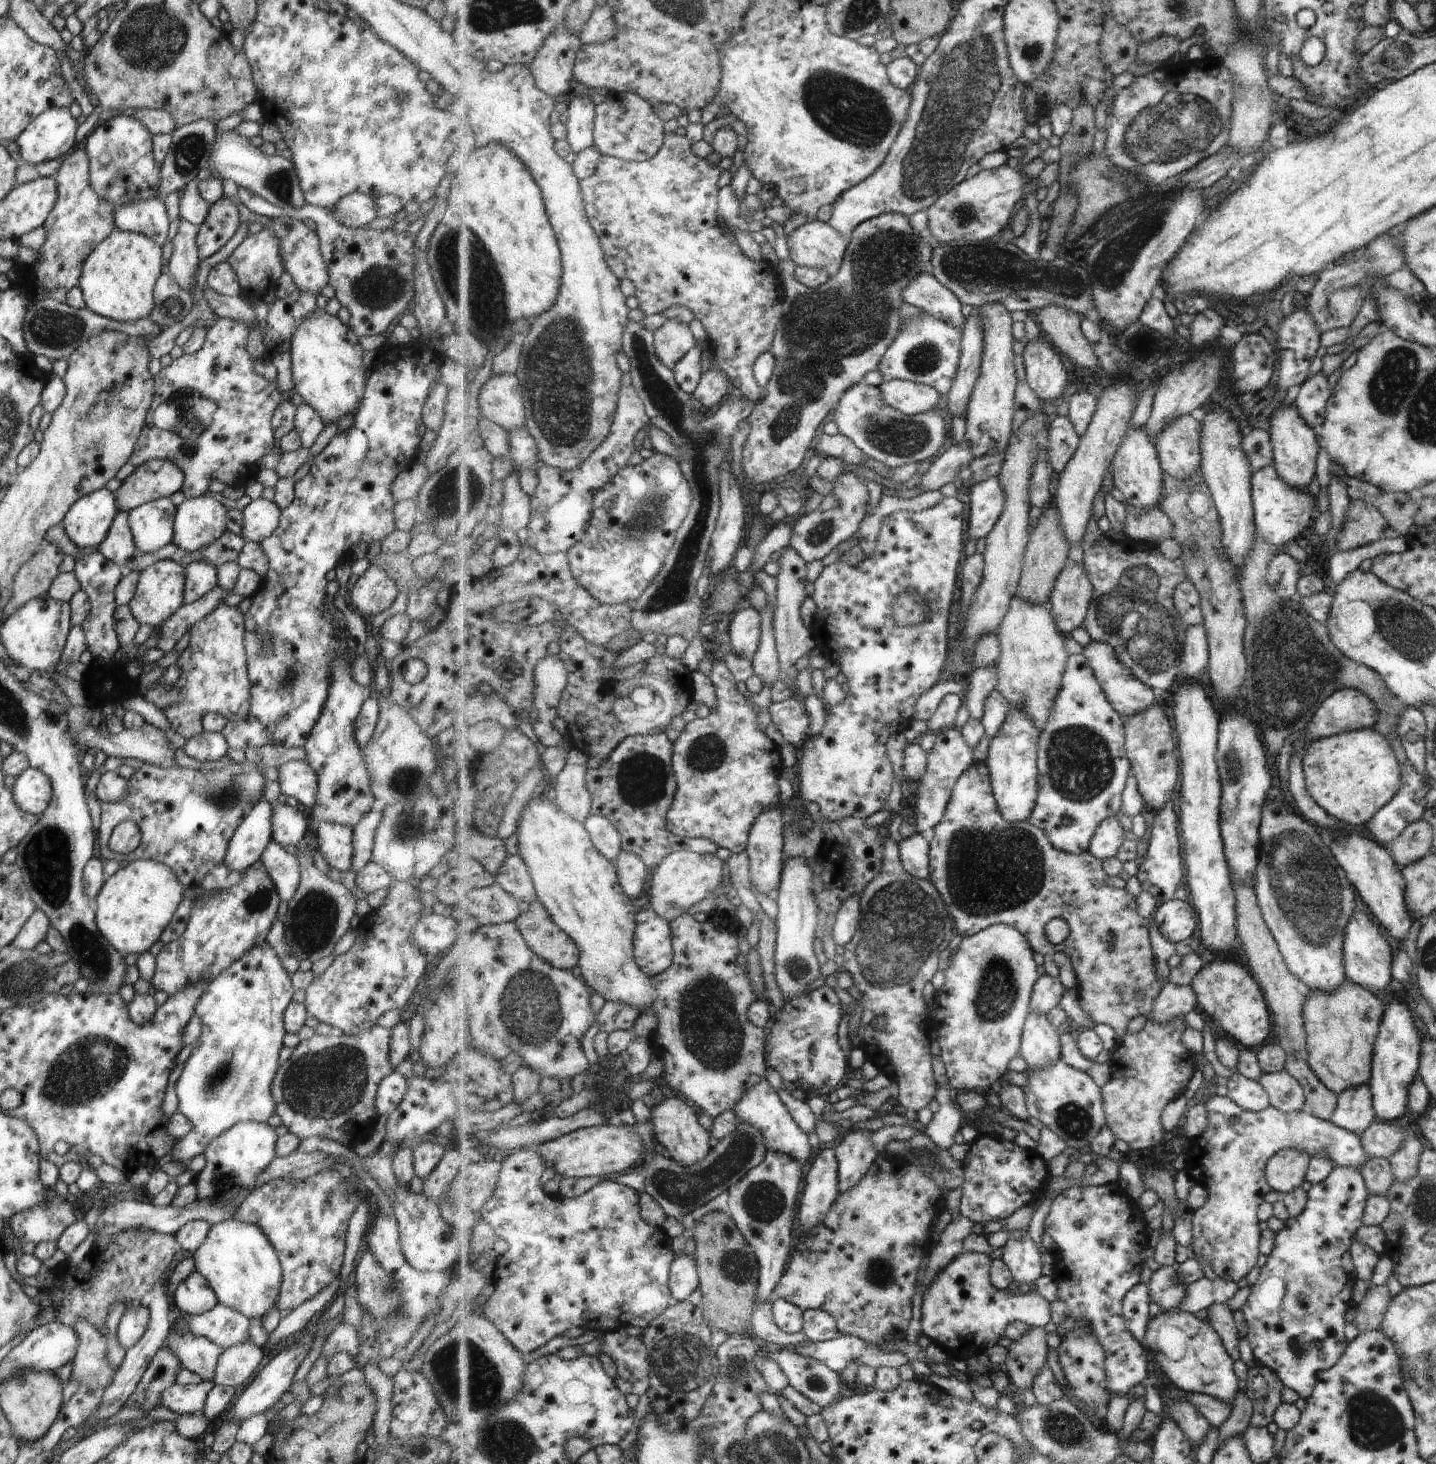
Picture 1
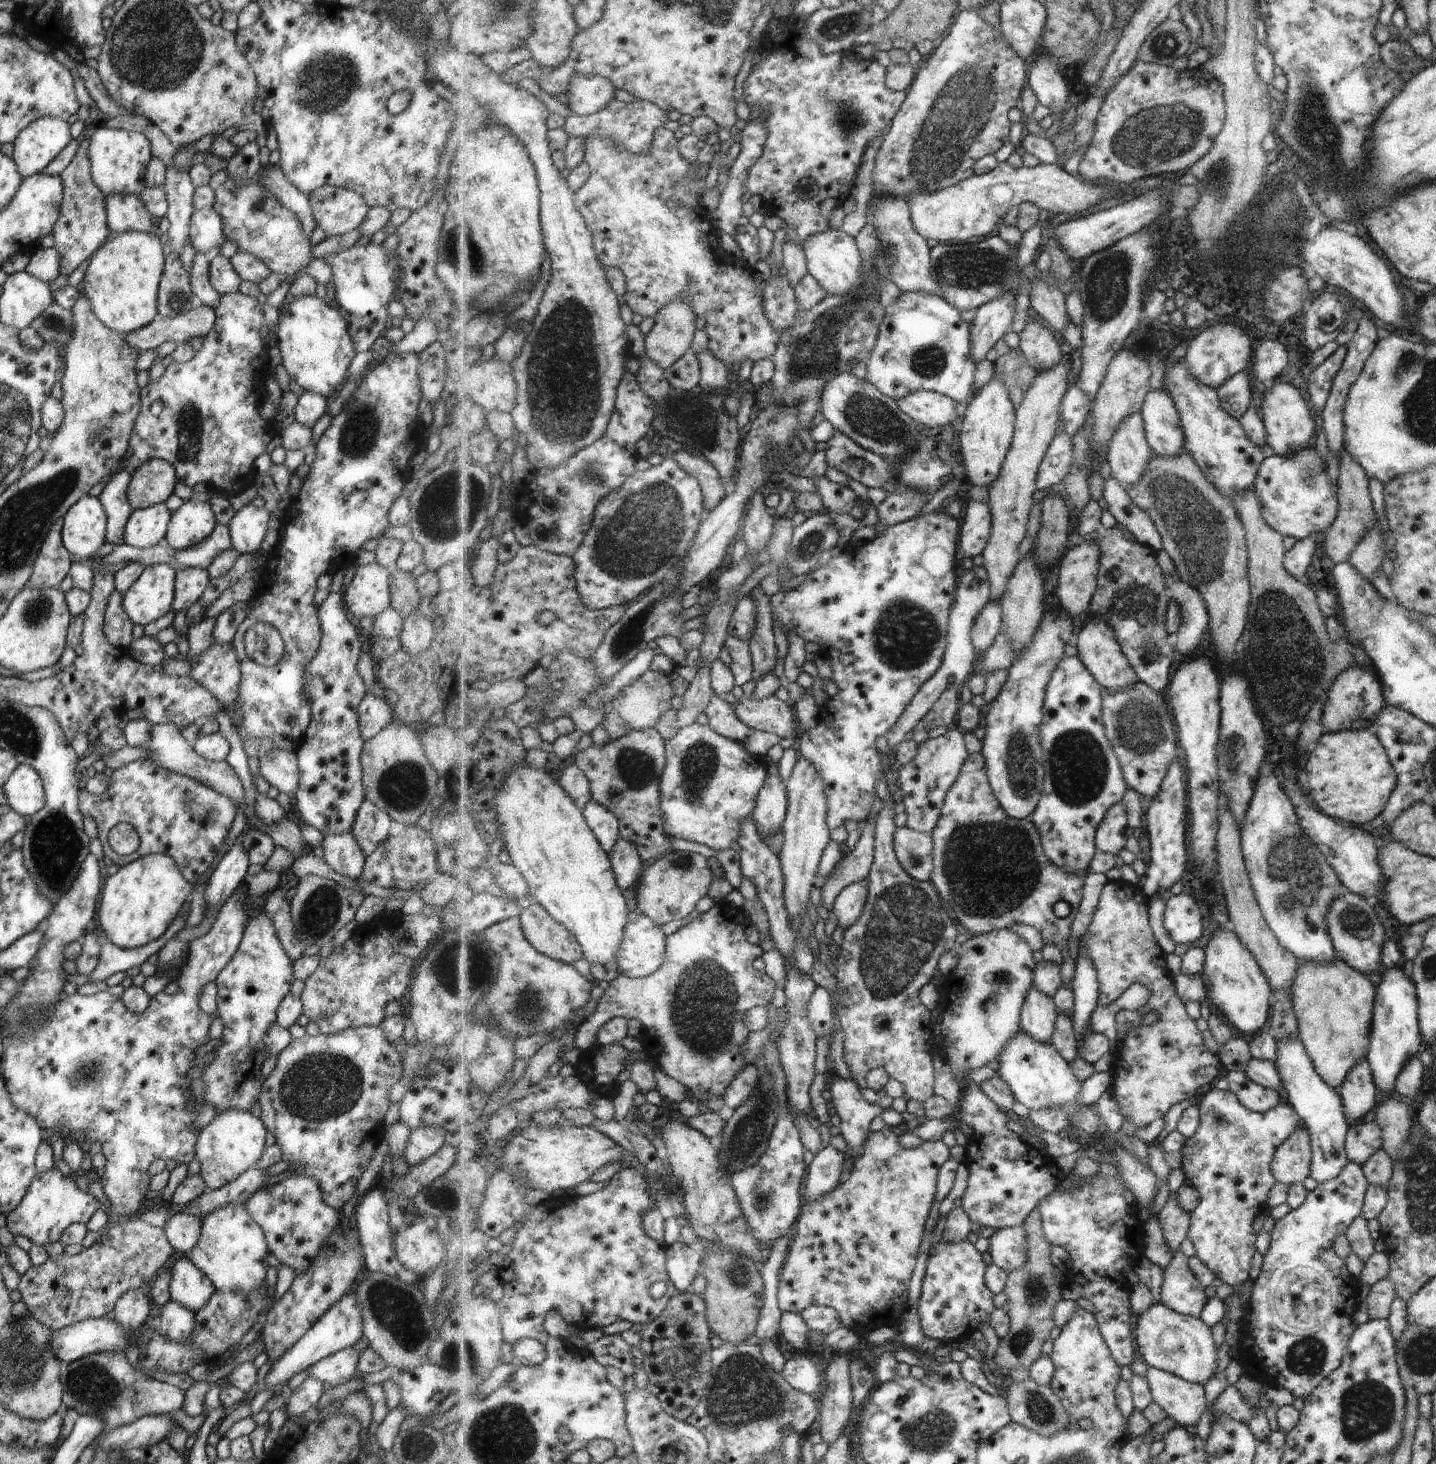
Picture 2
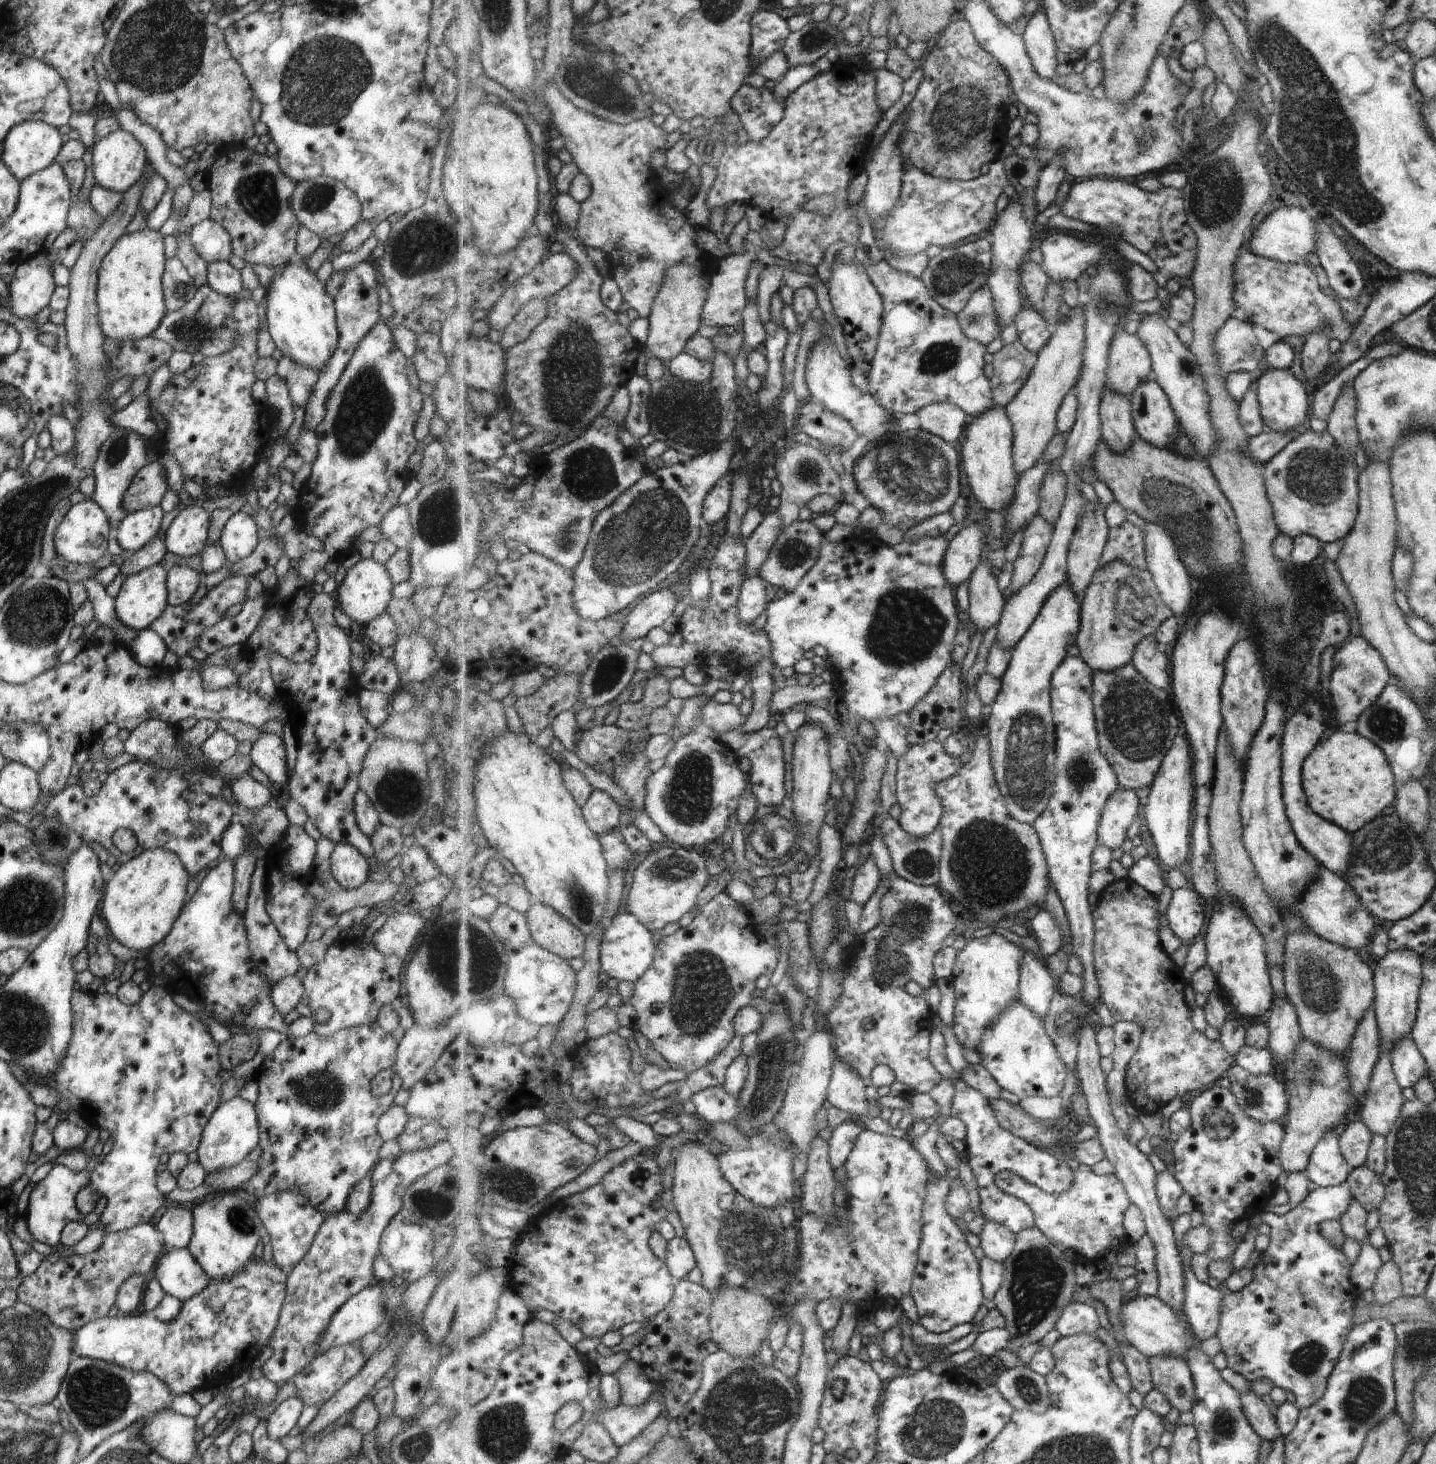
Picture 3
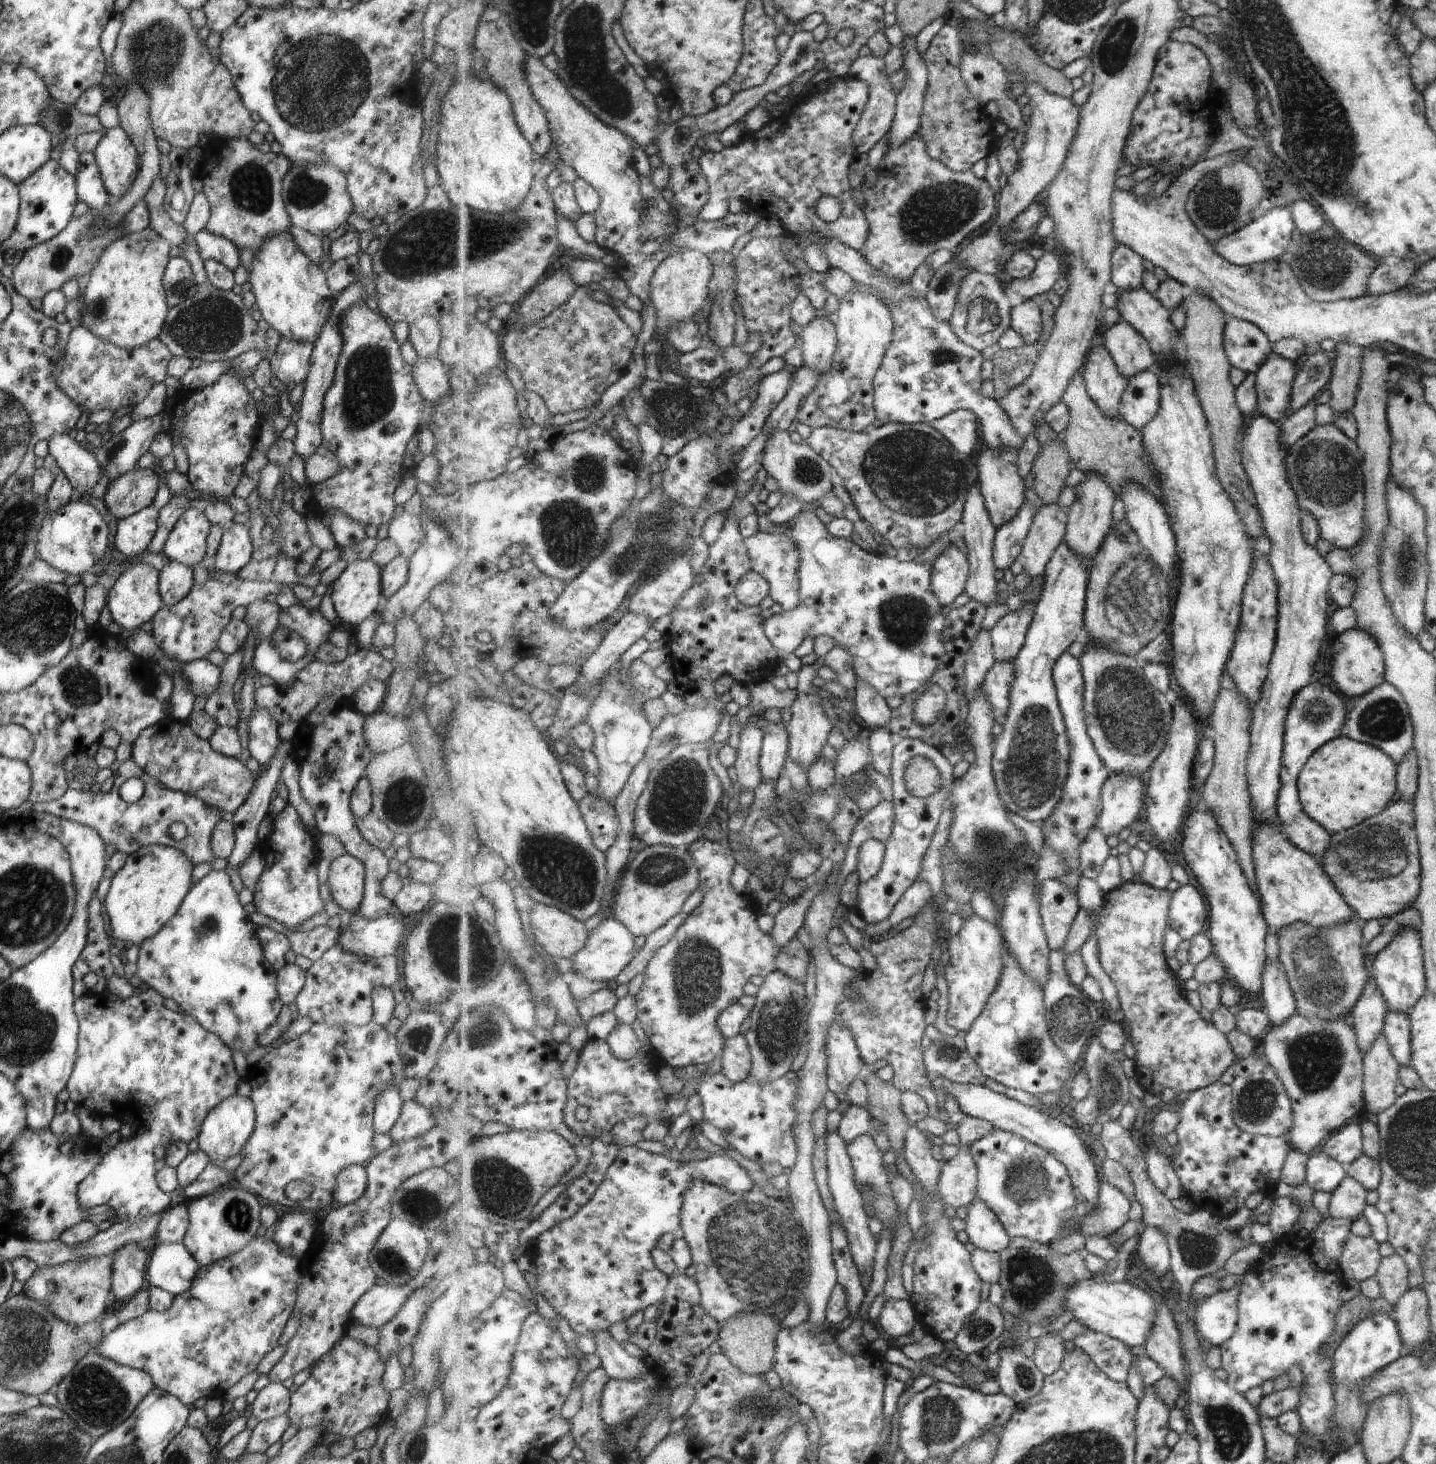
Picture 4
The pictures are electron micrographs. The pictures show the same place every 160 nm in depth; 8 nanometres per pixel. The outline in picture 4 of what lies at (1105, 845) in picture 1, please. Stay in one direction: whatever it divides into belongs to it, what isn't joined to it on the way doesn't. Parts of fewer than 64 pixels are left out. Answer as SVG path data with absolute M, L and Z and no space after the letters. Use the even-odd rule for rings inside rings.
M1131 772L1113 773L1104 785L1101 796L1102 813L1098 827L1105 836L1121 837L1128 828L1139 818L1143 808L1145 784L1139 776Z

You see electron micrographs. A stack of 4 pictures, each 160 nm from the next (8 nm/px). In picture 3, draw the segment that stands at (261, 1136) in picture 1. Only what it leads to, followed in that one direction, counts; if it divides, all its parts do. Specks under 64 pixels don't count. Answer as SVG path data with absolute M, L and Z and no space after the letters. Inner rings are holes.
M239 1096L219 1103L203 1127L200 1141L195 1152L197 1162L205 1169L206 1174L218 1171L221 1167L230 1167L244 1160L245 1155L258 1145L258 1122L253 1104Z

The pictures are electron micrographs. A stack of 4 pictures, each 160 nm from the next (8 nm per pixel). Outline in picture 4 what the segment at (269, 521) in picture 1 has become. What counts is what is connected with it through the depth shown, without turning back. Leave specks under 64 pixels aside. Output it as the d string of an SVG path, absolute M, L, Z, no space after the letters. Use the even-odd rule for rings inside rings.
M232 523L223 529L221 539L213 558L208 561L217 572L237 573L252 554L248 524Z

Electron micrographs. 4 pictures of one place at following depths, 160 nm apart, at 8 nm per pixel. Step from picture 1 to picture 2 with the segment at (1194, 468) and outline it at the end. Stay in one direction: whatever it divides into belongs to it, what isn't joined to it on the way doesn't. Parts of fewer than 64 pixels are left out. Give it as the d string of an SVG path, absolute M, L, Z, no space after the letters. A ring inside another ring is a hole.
M1167 390L1149 391L1139 413L1144 418L1148 443L1155 454L1176 457L1187 451L1180 412Z

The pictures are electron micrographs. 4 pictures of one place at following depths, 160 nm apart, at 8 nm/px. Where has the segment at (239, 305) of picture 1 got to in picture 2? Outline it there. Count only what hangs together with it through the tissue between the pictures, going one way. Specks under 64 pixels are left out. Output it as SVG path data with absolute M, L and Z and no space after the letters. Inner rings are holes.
M211 251L208 253L196 252L188 272L193 294L200 300L201 304L213 308L220 299L220 294L211 286L208 273L208 266L214 254Z

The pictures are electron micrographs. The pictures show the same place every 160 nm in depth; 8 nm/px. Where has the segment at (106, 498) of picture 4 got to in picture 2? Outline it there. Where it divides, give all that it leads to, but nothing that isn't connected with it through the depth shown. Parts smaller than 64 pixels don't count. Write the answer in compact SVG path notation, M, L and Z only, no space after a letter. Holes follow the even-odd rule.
M163 459L146 460L130 476L126 499L132 510L164 502L177 482L174 466Z

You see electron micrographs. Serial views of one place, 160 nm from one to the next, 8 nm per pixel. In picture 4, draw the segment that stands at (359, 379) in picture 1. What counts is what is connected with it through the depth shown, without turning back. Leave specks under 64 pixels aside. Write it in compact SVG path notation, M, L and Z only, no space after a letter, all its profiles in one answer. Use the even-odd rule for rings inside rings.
M286 232L265 238L261 248L253 254L252 261L248 280L261 319L280 338L313 344L323 324L327 322L334 304L333 295L327 287L325 274L320 270L319 264L300 253Z

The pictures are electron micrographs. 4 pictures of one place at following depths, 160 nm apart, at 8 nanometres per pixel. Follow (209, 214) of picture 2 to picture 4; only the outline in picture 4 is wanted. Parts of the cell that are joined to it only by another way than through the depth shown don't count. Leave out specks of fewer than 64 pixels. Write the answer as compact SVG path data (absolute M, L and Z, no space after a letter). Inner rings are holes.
M202 229L193 234L193 242L203 262L213 260L231 271L240 266L238 250L229 240Z

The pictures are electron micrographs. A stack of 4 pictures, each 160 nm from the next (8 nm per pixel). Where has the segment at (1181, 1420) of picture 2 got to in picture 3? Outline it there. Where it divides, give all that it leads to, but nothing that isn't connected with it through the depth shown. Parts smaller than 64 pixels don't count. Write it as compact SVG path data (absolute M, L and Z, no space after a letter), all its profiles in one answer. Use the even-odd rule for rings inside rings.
M1169 1355L1149 1357L1155 1388L1172 1402L1179 1412L1192 1410L1195 1402L1195 1383L1192 1370L1184 1358Z

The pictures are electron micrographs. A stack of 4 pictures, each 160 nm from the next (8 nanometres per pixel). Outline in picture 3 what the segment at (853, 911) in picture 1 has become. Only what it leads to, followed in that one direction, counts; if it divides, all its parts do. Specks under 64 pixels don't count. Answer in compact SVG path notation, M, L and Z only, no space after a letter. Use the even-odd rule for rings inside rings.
M872 854L866 861L856 870L853 878L851 896L849 900L853 900L862 907L867 904L877 890L882 879L880 866L875 862Z

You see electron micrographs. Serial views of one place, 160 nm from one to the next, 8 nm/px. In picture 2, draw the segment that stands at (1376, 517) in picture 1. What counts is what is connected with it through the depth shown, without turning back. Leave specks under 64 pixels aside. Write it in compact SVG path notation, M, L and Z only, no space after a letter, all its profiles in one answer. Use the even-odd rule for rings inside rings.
M1344 444L1338 456L1337 472L1336 495L1338 509L1334 521L1325 530L1325 538L1323 538L1325 554L1333 564L1345 563L1355 543L1361 540L1361 535L1375 522L1375 514L1371 507L1369 492L1367 491L1368 478L1361 465L1357 464L1353 457L1345 450Z

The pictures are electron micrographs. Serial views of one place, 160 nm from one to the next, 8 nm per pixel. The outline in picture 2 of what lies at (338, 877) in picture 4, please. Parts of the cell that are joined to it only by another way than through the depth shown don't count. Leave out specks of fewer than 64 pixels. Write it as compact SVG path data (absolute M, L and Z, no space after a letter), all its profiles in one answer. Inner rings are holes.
M350 832L323 837L322 849L323 860L331 870L352 879L360 876L365 856Z

